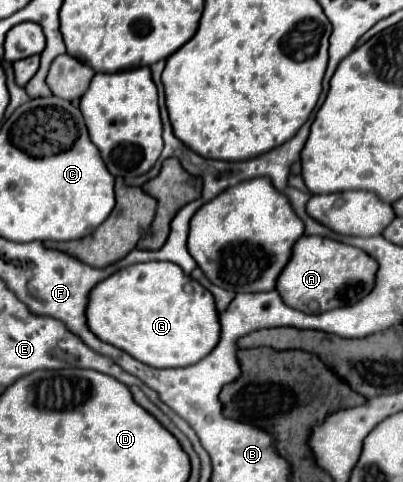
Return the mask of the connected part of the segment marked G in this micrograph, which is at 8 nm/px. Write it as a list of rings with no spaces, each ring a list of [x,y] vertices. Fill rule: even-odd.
[[[146,262],[132,264],[102,280],[90,292],[90,302],[86,308],[86,318],[90,330],[104,342],[128,352],[132,358],[152,366],[152,368],[186,368],[208,356],[208,352],[218,344],[220,322],[218,310],[214,306],[214,296],[210,290],[194,282],[176,264],[170,262]]]

